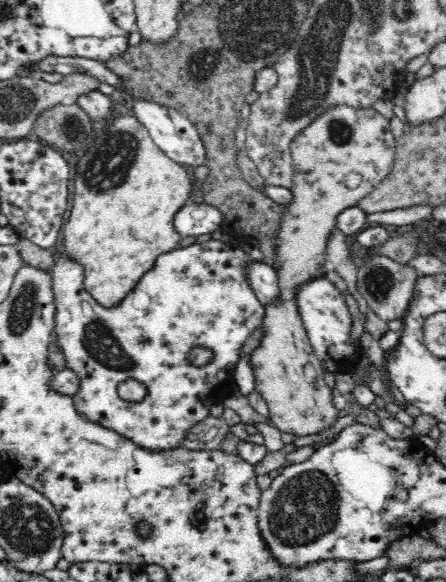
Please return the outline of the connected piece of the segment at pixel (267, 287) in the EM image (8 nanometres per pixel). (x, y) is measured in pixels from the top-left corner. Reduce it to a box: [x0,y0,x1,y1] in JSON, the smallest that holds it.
[245,260,280,305]

